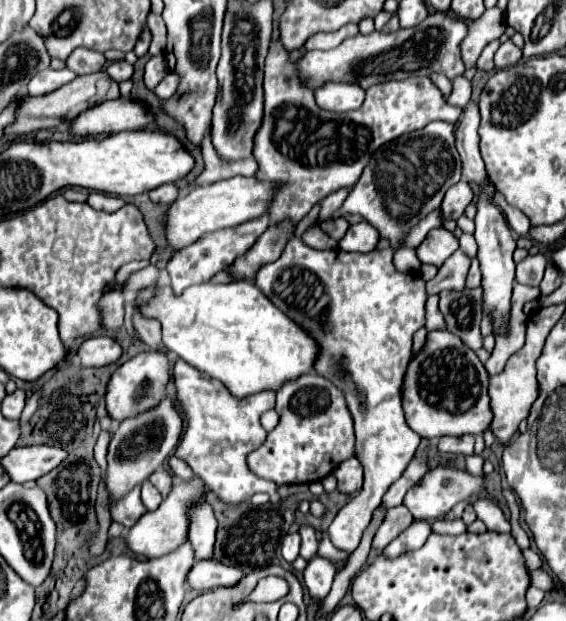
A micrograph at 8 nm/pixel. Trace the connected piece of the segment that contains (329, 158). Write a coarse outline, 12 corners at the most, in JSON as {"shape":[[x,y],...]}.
{"shape":[[281,42],[265,62],[259,180],[271,224],[353,186],[379,146],[455,122],[427,76],[321,110]]}

